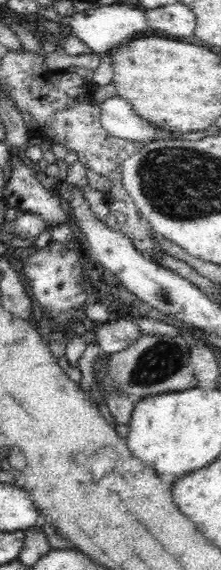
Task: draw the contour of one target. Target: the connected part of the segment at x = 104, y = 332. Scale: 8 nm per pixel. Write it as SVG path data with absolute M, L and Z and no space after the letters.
M119 319L118 322L109 320L96 324L93 330L86 333L86 344L96 342L108 355L125 350L127 346L131 346L144 336L141 327L131 319Z

